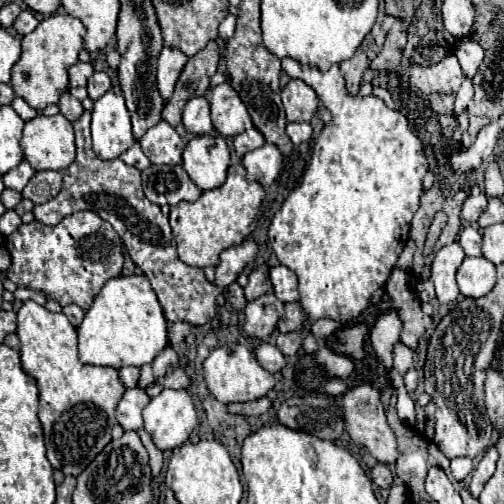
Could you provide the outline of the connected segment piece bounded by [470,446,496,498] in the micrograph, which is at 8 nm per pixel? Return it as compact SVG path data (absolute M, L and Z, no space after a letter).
M488 448L488 452L482 456L482 460L478 462L478 466L474 468L474 474L472 474L472 482L470 482L470 492L474 498L480 496L484 484L488 482L488 478L492 478L496 470L496 448Z

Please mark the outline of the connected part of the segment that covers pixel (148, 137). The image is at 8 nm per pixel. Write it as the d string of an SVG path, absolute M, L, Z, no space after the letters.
M164 120L150 128L140 144L152 164L182 164L182 152L186 144Z

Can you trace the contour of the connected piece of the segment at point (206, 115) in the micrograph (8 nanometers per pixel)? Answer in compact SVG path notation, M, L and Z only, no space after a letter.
M196 96L188 100L182 114L182 124L190 134L210 134L214 130L214 124L210 118L210 104L204 96Z

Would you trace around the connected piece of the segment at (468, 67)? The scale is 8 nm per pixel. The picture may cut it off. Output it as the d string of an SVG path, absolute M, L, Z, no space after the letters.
M462 38L456 48L456 58L468 78L472 78L484 58L484 50L478 42L472 42L470 38Z

